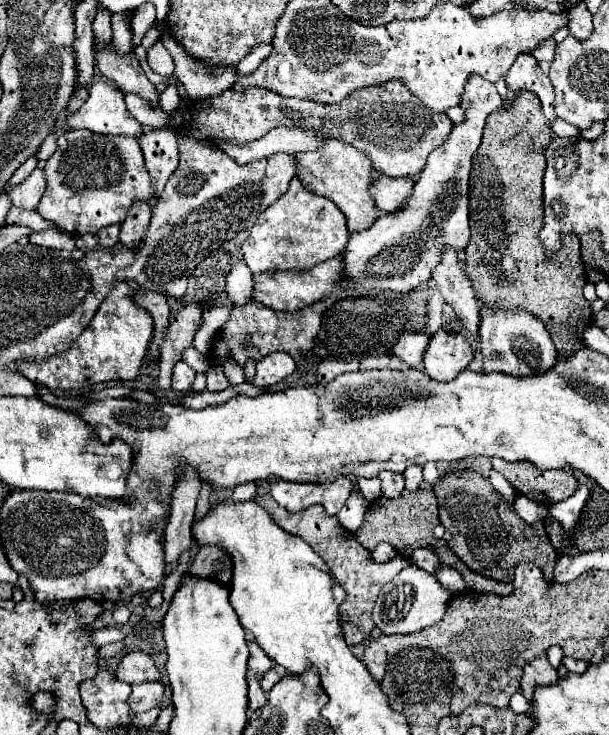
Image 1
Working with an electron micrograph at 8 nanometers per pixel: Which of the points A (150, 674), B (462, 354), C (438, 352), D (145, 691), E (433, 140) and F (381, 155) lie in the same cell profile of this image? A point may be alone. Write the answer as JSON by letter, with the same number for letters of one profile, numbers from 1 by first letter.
{"A":1,"B":2,"C":2,"D":3,"E":4,"F":4}

